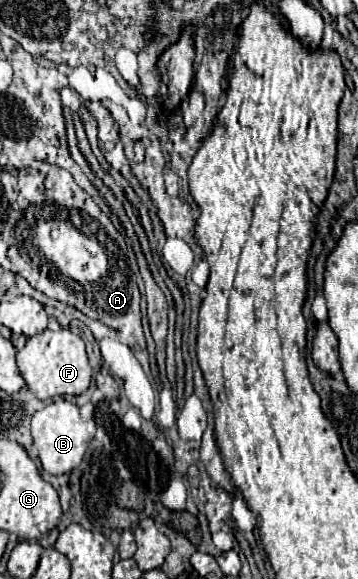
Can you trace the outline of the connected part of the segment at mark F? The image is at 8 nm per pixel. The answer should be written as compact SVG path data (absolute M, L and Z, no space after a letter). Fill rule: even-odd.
M47 329L27 339L27 345L17 353L19 371L27 387L39 399L51 399L55 395L81 395L91 383L91 365L87 361L85 343L69 329Z

